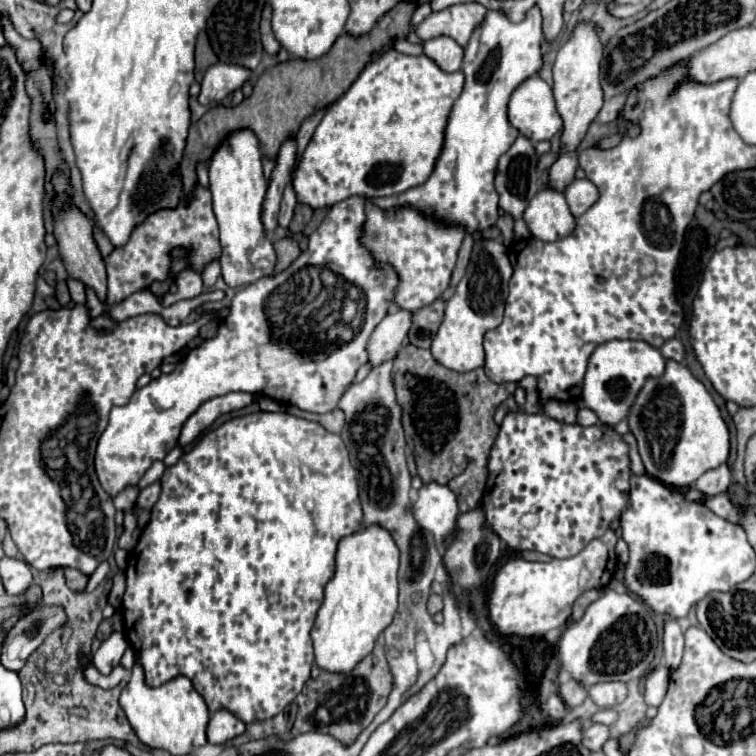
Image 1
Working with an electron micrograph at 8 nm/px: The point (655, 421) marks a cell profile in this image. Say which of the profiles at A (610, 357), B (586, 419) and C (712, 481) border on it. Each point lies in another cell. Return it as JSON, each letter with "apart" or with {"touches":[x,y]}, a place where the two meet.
{"A":{"touches":[643,385]},"B":"apart","C":{"touches":[708,470]}}

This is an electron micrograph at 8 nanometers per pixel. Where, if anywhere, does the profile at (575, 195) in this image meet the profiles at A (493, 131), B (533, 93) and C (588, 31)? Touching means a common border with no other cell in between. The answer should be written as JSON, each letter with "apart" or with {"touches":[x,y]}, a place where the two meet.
{"A":"apart","B":"apart","C":{"touches":[568,184]}}

